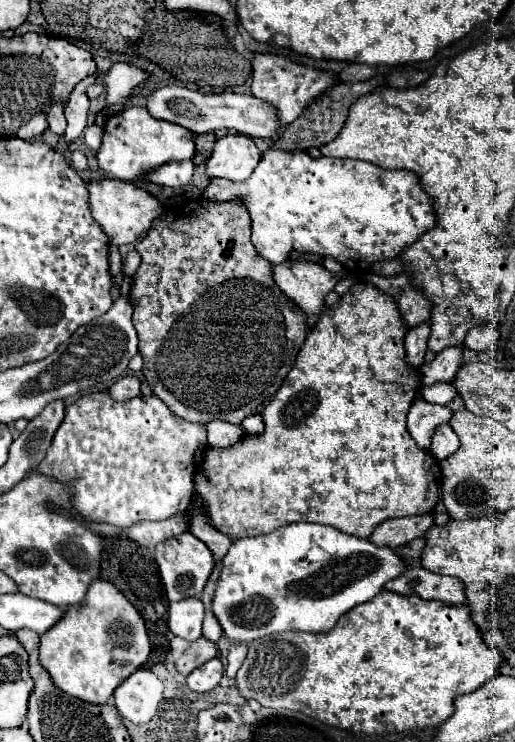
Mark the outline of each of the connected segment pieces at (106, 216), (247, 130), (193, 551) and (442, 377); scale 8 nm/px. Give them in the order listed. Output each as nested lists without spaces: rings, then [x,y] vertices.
[[[105,178],[89,184],[89,208],[91,208],[93,220],[101,224],[103,232],[109,236],[111,244],[115,246],[135,242],[143,232],[149,230],[155,216],[159,216],[161,210],[165,210],[163,204],[155,200],[149,192],[137,188],[131,182],[123,182],[117,178]]]
[[[165,86],[151,92],[147,96],[147,110],[153,118],[179,124],[195,134],[229,130],[229,132],[239,132],[253,138],[267,138],[267,136],[277,136],[281,126],[273,108],[269,104],[263,104],[263,100],[257,100],[255,96],[243,96],[233,92],[205,96],[197,90],[189,90],[183,86]]]
[[[183,532],[179,536],[173,536],[173,538],[157,544],[155,560],[159,564],[159,572],[161,572],[169,600],[183,600],[183,598],[199,596],[215,566],[209,548],[199,538],[195,538],[191,532]]]
[[[445,348],[437,354],[437,358],[429,364],[423,364],[419,368],[421,386],[429,388],[439,382],[451,382],[457,374],[457,368],[461,366],[461,348]]]

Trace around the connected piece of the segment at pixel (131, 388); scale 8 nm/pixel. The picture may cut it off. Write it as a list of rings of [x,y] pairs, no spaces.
[[[127,374],[127,376],[121,376],[121,380],[117,380],[111,388],[109,388],[109,392],[111,392],[111,396],[115,398],[115,400],[129,400],[129,398],[133,398],[133,396],[137,396],[139,394],[139,378],[137,376],[133,376],[133,374]]]

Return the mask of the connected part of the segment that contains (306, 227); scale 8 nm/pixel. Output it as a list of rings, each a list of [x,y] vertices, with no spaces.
[[[267,150],[259,162],[259,166],[255,168],[255,172],[249,176],[247,182],[241,184],[233,184],[231,180],[211,180],[209,186],[203,192],[205,198],[209,200],[217,200],[217,202],[225,202],[231,198],[243,198],[245,206],[251,214],[251,224],[253,224],[253,244],[259,250],[259,254],[269,260],[271,264],[279,264],[285,262],[285,258],[289,256],[291,250],[297,252],[307,252],[307,254],[321,254],[321,256],[335,256],[339,260],[339,264],[347,270],[347,272],[355,272],[355,270],[367,269],[373,262],[377,260],[387,260],[387,258],[395,258],[397,252],[405,246],[409,246],[413,240],[417,240],[417,236],[421,236],[421,232],[427,232],[433,224],[435,224],[435,216],[433,216],[433,206],[429,204],[429,196],[425,196],[425,192],[421,192],[421,186],[417,184],[417,176],[413,176],[411,172],[405,170],[393,170],[393,172],[385,172],[381,168],[377,168],[375,164],[369,162],[361,162],[361,160],[343,160],[343,158],[311,158],[307,152],[273,152]]]

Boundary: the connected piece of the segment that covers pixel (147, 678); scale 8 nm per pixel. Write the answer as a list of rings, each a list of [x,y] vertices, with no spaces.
[[[139,668],[115,688],[113,700],[125,720],[133,724],[145,724],[155,716],[157,704],[161,702],[161,694],[161,680],[151,670]]]

